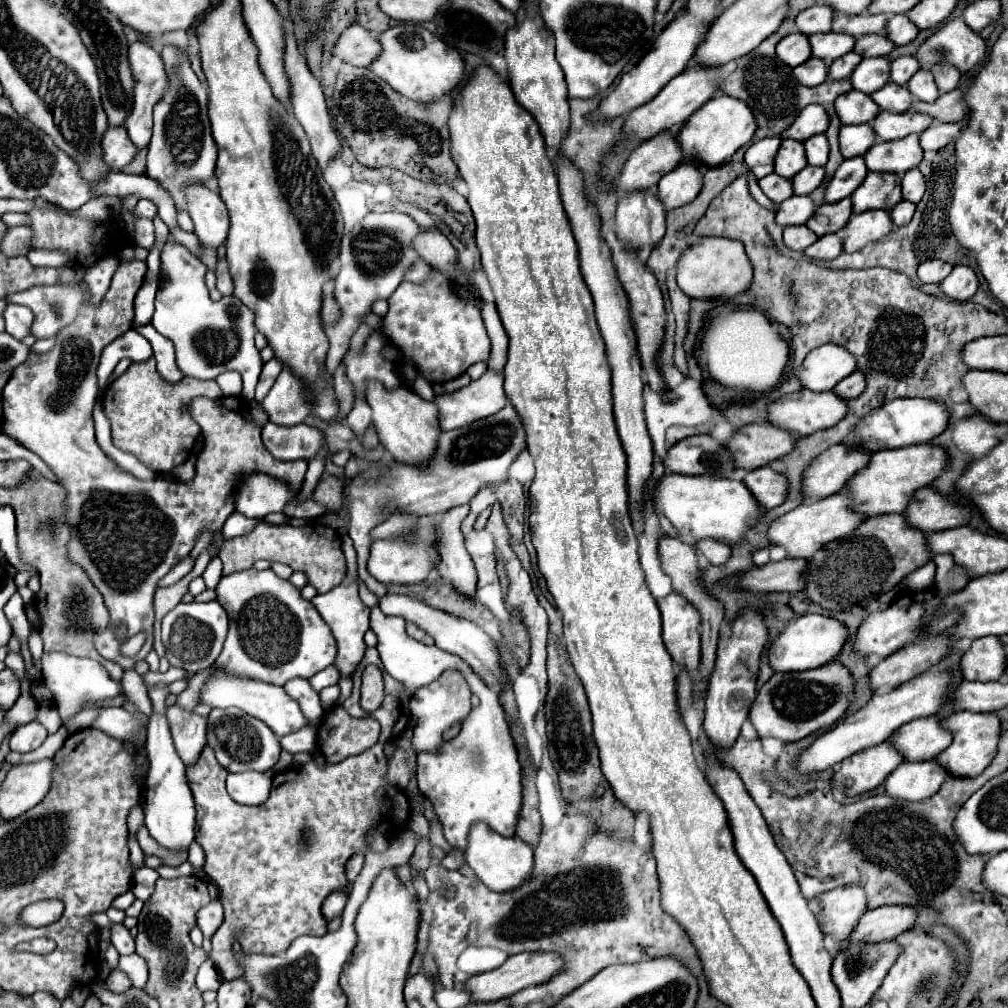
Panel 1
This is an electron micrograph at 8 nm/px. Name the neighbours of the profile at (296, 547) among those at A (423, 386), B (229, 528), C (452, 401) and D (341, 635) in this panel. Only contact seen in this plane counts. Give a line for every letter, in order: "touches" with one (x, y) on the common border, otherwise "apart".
A: apart
B: touches (242, 534)
C: apart
D: touches (346, 569)

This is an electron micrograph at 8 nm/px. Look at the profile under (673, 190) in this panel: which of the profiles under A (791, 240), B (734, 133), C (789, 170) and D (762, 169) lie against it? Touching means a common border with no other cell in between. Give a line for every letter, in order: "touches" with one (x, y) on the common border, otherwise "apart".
A: apart
B: touches (691, 161)
C: apart
D: apart

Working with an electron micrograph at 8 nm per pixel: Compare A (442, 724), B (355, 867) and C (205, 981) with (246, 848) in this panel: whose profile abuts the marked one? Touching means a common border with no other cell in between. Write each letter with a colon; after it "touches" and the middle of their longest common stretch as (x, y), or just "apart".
A: touches (409, 707)
B: touches (347, 863)
C: touches (216, 968)

